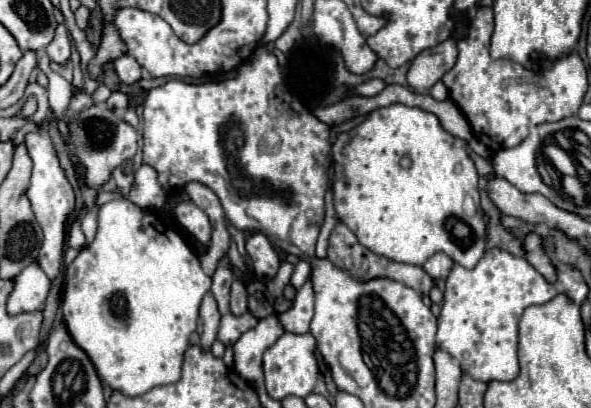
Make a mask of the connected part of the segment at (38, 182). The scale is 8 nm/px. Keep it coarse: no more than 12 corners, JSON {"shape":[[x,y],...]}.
{"shape":[[27,134],[27,190],[43,228],[39,264],[53,280],[63,262],[75,194],[47,134]]}

